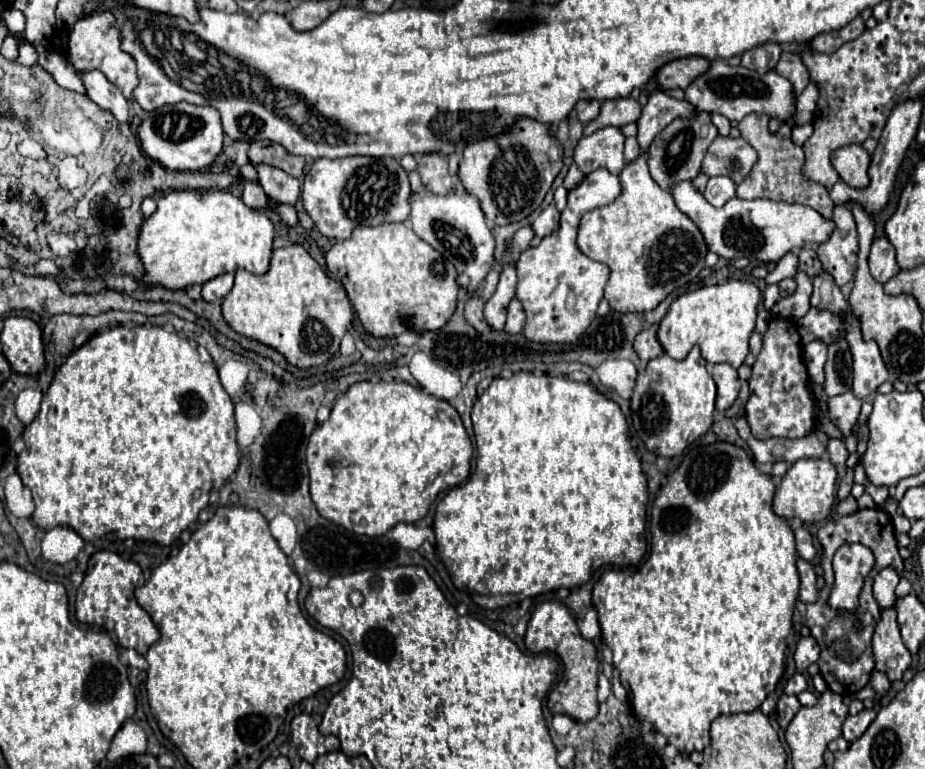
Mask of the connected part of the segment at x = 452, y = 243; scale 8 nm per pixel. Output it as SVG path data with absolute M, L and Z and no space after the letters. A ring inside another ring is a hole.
M456 189L450 195L434 195L428 191L412 195L412 213L410 213L414 233L424 239L430 247L442 253L456 267L456 281L468 293L478 295L478 289L494 265L494 235L486 225L480 203L474 195L464 189Z

